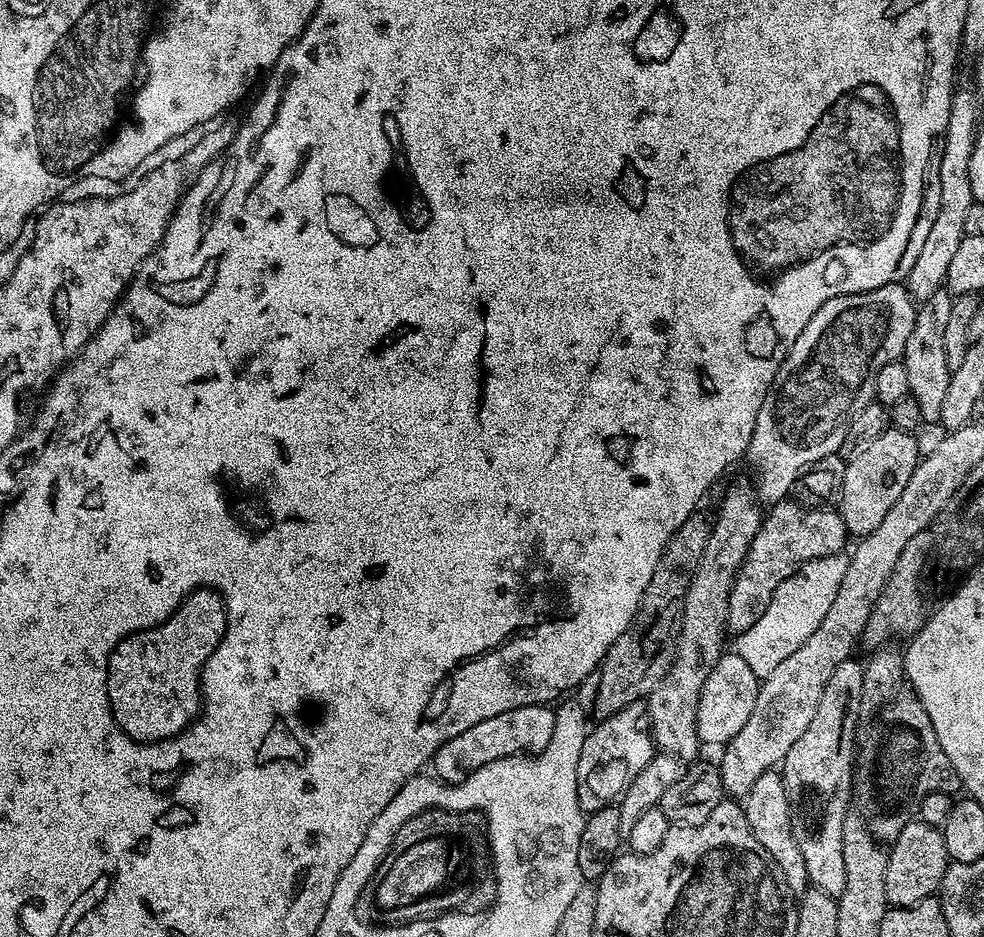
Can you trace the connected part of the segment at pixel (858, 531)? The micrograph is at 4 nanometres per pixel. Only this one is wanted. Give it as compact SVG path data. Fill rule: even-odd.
M891 426L885 428L878 438L863 445L855 453L856 456L844 465L844 474L840 477L838 493L838 511L844 523L845 533L859 538L870 534L886 518L890 506L898 502L902 490L906 490L906 482L910 482L910 474L914 474L917 464L922 459L917 437L910 432L903 432Z

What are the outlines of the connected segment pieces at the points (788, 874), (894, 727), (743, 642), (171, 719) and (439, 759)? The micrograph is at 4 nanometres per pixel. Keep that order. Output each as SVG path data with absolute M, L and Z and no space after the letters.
M776 770L762 774L762 778L758 778L758 782L754 782L754 786L750 786L748 793L742 797L742 807L754 838L758 838L758 843L766 849L766 854L774 858L789 892L796 898L803 896L809 891L810 885L806 874L806 861L802 858L802 850L798 850L798 842L794 842L790 826L790 810L783 775Z
M900 690L889 696L892 697L877 710L876 717L863 725L852 769L851 803L855 815L864 817L870 834L880 842L895 840L902 826L919 813L926 794L952 794L961 787L946 750L942 750L934 734L930 714L926 714L926 706L922 706L916 693Z
M835 552L826 558L814 558L806 562L795 574L786 578L786 582L782 582L778 590L774 590L774 598L770 606L766 606L766 614L762 614L762 618L754 622L752 629L749 632L739 633L735 637L735 655L740 656L742 662L750 666L750 670L754 670L757 678L769 676L785 658L790 658L790 654L798 650L798 646L802 646L802 642L806 642L806 638L810 638L810 634L814 634L814 630L818 630L818 625L822 623L822 618L826 618L830 606L834 603L834 598L838 595L838 586L842 586L842 577L846 574L847 565L848 556L844 552Z
M197 588L196 591L191 592L189 596L176 607L174 614L170 614L170 618L166 618L158 626L130 634L124 640L120 640L118 646L114 646L114 650L108 659L108 701L112 707L114 718L118 722L118 726L127 736L134 738L140 744L153 744L159 740L168 740L170 737L178 735L196 719L202 707L200 673L204 671L204 663L216 653L216 648L220 645L220 640L224 636L227 625L228 611L224 608L224 597L211 588Z
M546 704L518 706L518 710L494 714L494 718L477 722L475 726L470 726L470 730L462 730L462 734L442 742L442 746L438 746L430 761L430 768L433 768L431 771L445 784L459 784L465 776L495 760L538 753L545 748L554 734L555 717L555 711Z

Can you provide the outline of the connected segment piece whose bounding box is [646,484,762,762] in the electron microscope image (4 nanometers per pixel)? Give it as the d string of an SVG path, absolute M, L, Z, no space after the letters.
M738 484L725 496L720 513L716 520L714 516L711 521L706 550L702 550L702 558L698 558L690 590L686 590L682 626L676 639L676 656L662 682L654 686L652 695L646 700L646 715L655 747L661 753L684 762L695 761L696 751L702 748L696 725L698 698L710 670L722 655L720 643L726 637L730 590L750 542L754 542L754 534L758 534L760 529L762 508L759 506L758 498L749 485Z

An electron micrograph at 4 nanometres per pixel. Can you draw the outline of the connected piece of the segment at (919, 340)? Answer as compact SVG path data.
M943 288L919 305L914 329L906 340L901 356L909 379L909 395L918 402L920 417L925 423L933 422L934 424L939 421L943 399L946 398L946 389L949 385L951 368L946 362L945 336L953 299L952 294Z

